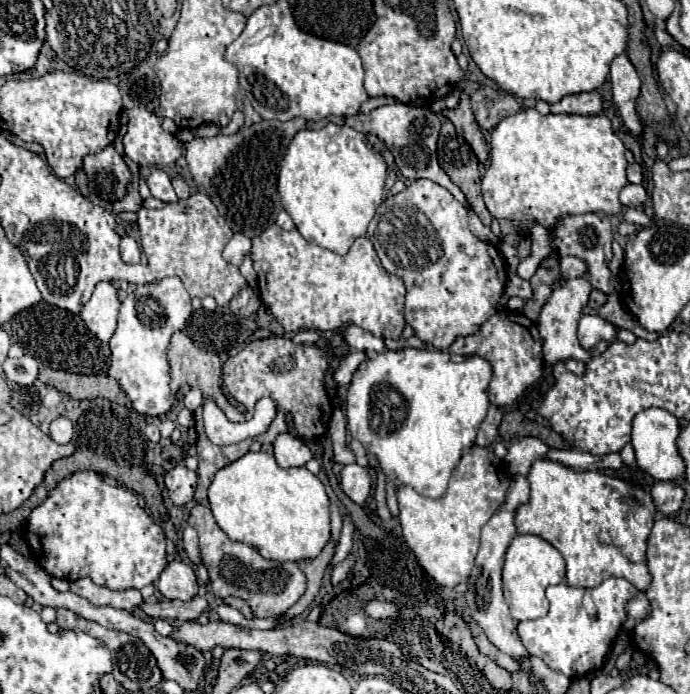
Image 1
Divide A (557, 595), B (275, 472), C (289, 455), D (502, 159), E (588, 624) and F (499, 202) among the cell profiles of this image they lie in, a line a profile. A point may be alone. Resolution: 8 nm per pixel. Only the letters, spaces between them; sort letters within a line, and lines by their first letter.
A E
B
C
D F

